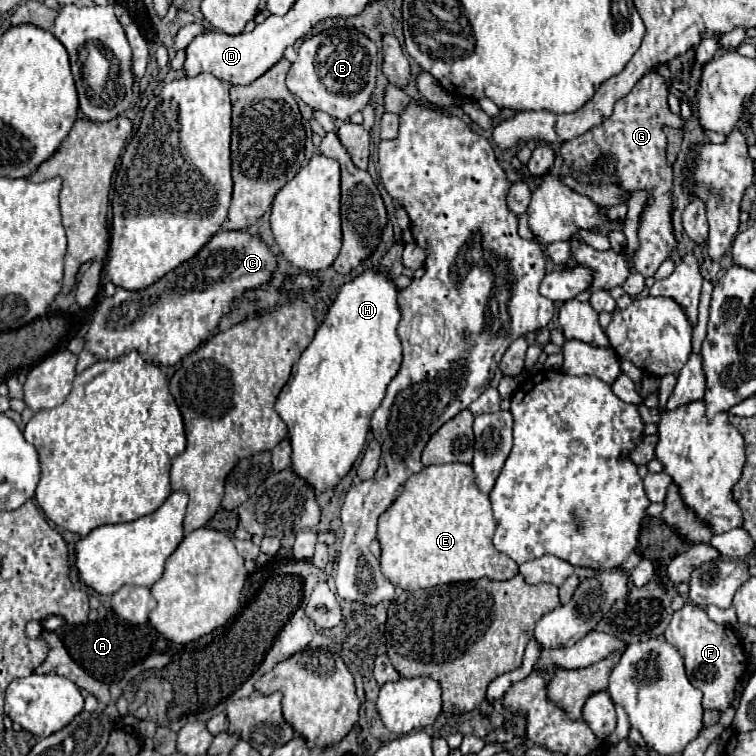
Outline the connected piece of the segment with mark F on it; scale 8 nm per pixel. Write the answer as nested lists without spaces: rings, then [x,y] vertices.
[[[687,602],[673,614],[673,620],[665,630],[665,640],[677,646],[685,660],[689,682],[703,692],[703,710],[717,710],[723,714],[731,706],[735,686],[747,668],[747,656],[737,634],[731,628],[709,620],[707,612],[701,606]]]

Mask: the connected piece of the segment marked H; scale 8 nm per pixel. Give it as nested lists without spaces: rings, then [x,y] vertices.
[[[367,268],[353,280],[345,282],[327,310],[323,324],[317,328],[313,342],[295,362],[289,380],[275,402],[275,410],[289,428],[293,470],[305,478],[315,492],[333,488],[351,470],[367,442],[373,410],[381,406],[385,388],[401,366],[401,342],[397,338],[401,308],[397,306],[397,294],[399,288],[395,286],[389,270],[383,268]]]

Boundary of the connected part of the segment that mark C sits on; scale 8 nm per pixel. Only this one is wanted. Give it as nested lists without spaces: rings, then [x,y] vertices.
[[[221,230],[191,260],[171,270],[155,284],[137,292],[117,288],[115,296],[105,296],[85,336],[85,350],[93,352],[99,360],[113,360],[121,354],[137,350],[145,362],[153,366],[175,366],[181,358],[195,352],[211,336],[223,316],[235,310],[237,298],[241,298],[247,290],[265,286],[271,280],[275,268],[277,258],[259,234],[251,234],[247,230]]]

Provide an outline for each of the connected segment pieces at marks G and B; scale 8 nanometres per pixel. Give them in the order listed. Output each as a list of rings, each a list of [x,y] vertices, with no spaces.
[[[647,72],[635,88],[621,98],[615,104],[615,110],[611,118],[607,118],[603,124],[595,126],[583,136],[577,136],[561,146],[561,154],[569,166],[575,168],[589,168],[593,166],[603,154],[611,152],[613,162],[621,180],[621,186],[629,192],[635,192],[639,188],[647,188],[651,192],[649,202],[645,204],[645,210],[641,214],[641,224],[639,224],[639,240],[641,248],[635,254],[633,268],[641,272],[645,278],[653,276],[661,262],[669,258],[669,254],[675,248],[675,236],[671,228],[671,178],[673,172],[667,166],[665,160],[665,132],[663,126],[672,127],[675,124],[677,129],[683,129],[684,119],[680,116],[673,116],[667,106],[667,96],[669,88],[665,78],[659,72]]]
[[[329,28],[303,40],[299,58],[287,72],[289,92],[307,106],[327,112],[335,120],[347,120],[365,108],[379,74],[377,44],[355,28]]]

